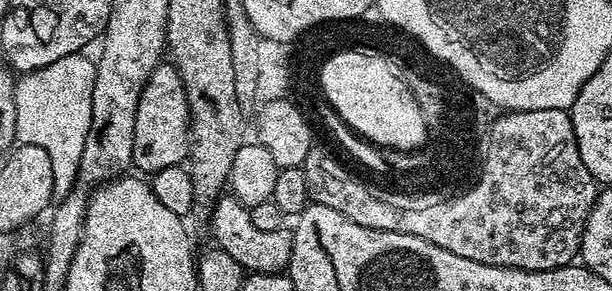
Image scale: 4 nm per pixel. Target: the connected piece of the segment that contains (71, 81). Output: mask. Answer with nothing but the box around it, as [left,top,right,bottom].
[16,52,96,199]

